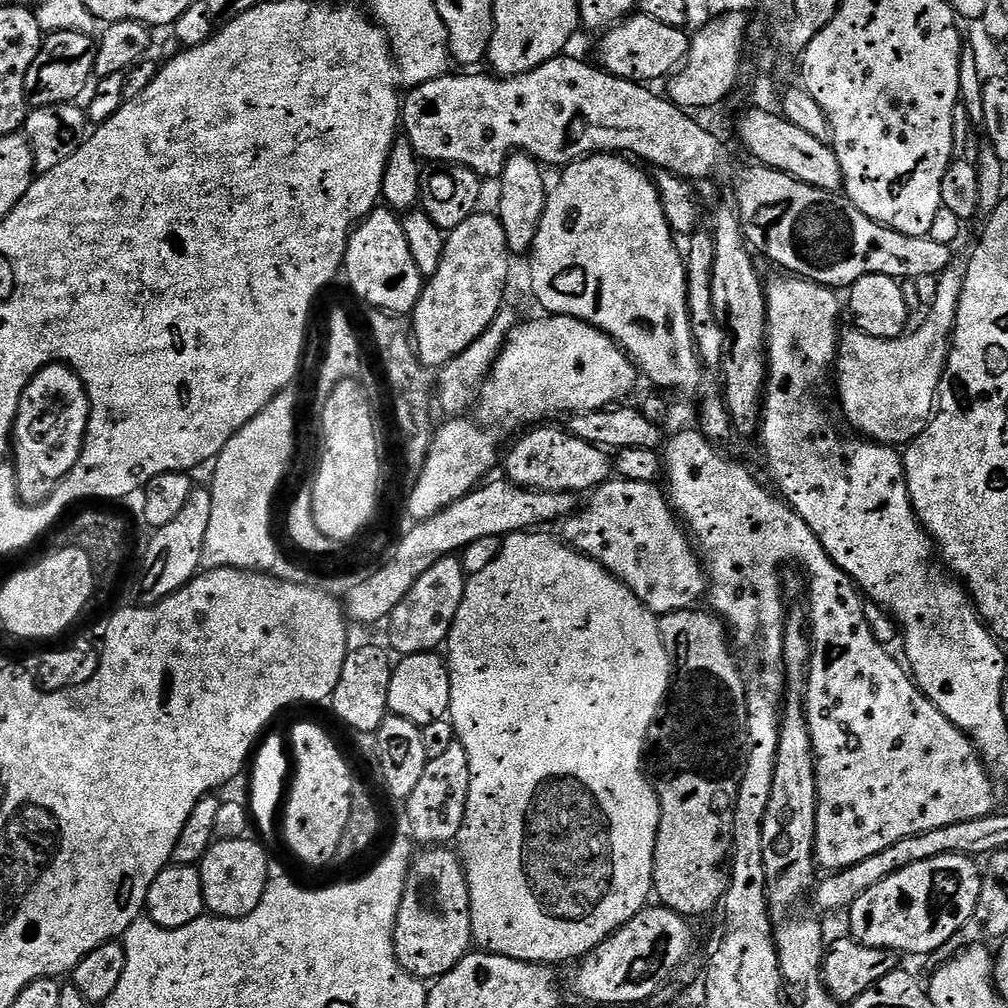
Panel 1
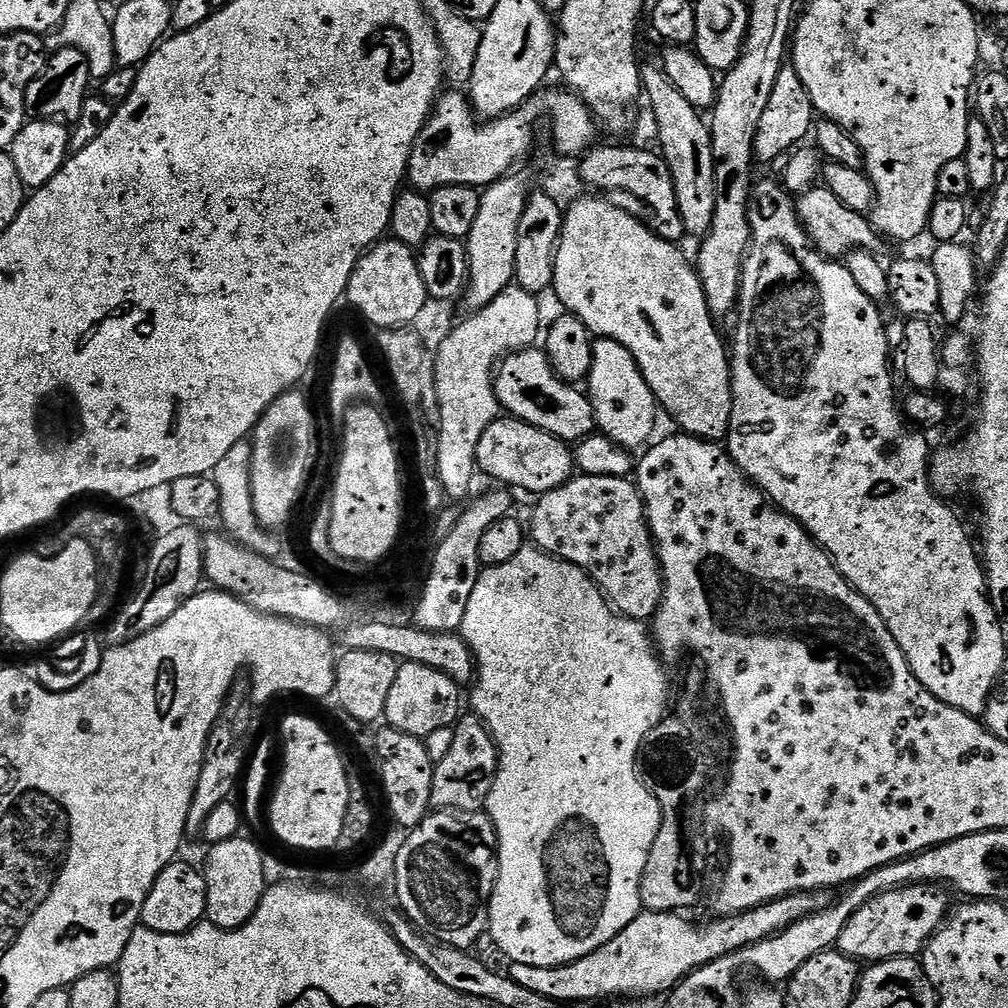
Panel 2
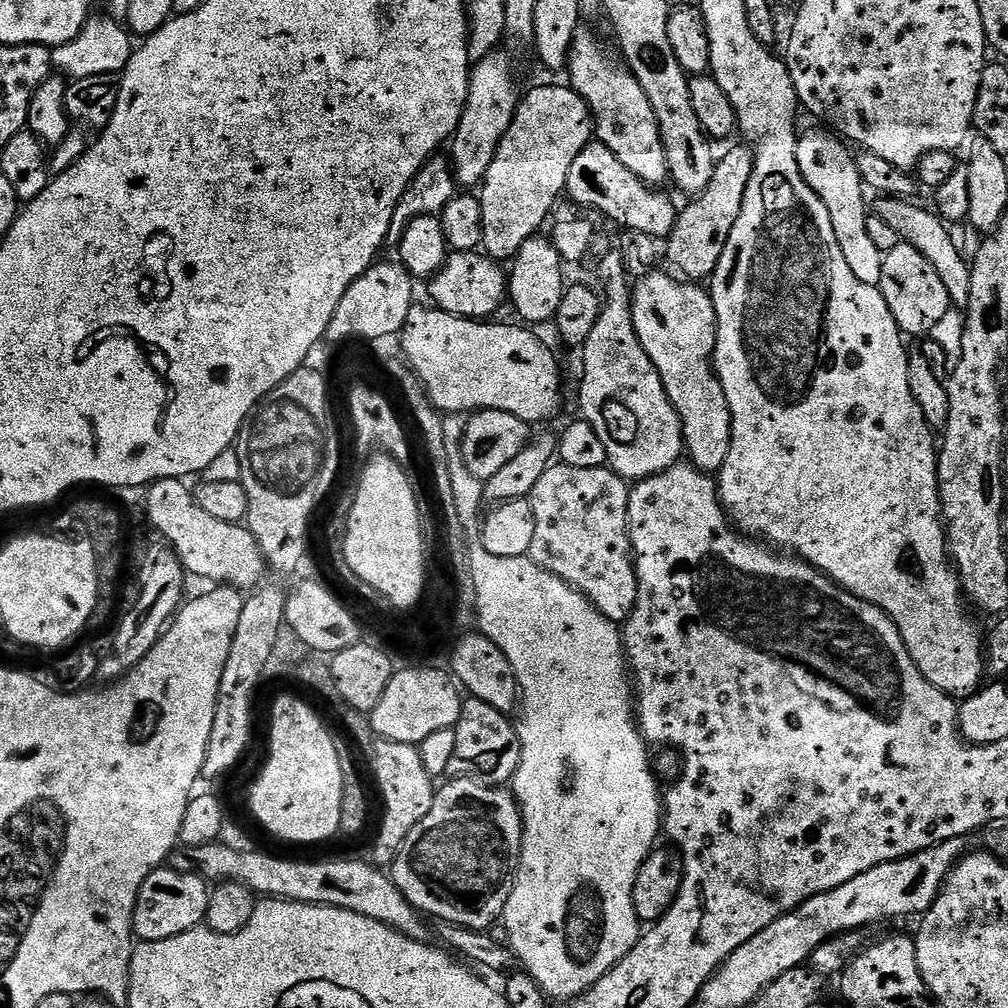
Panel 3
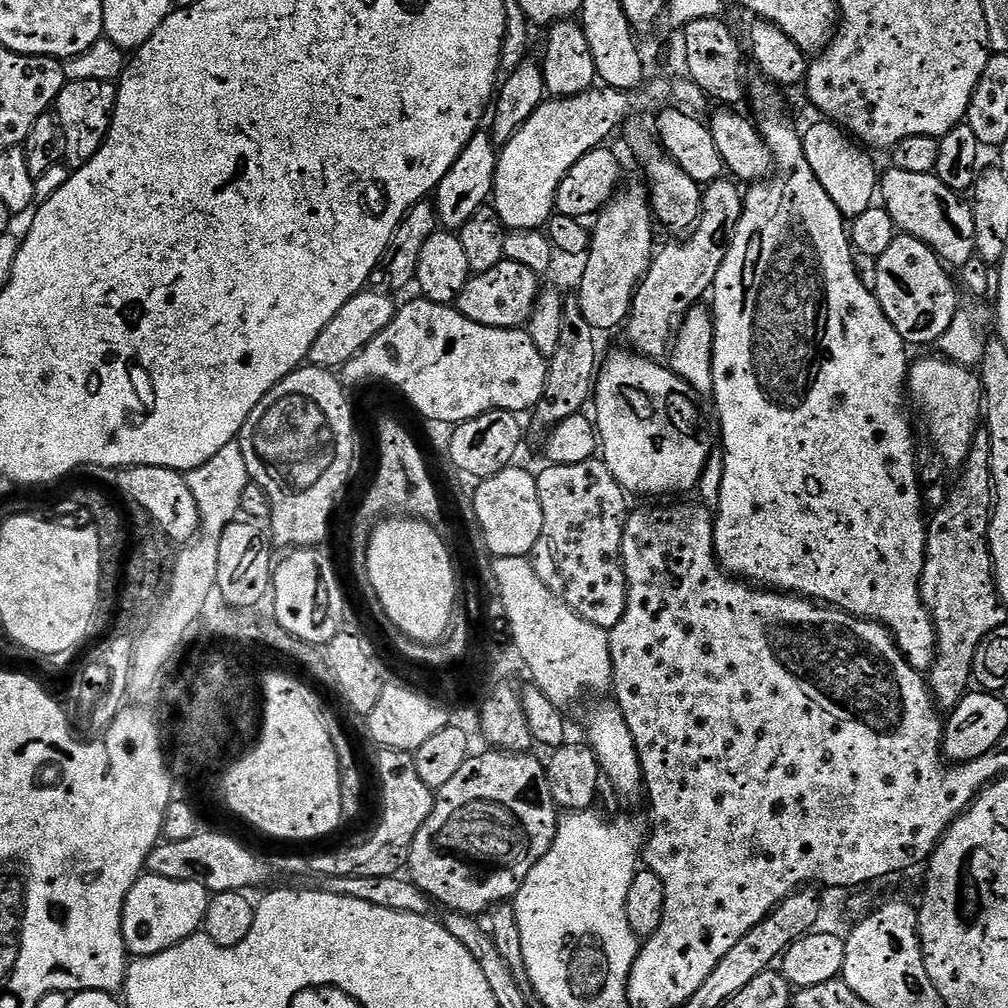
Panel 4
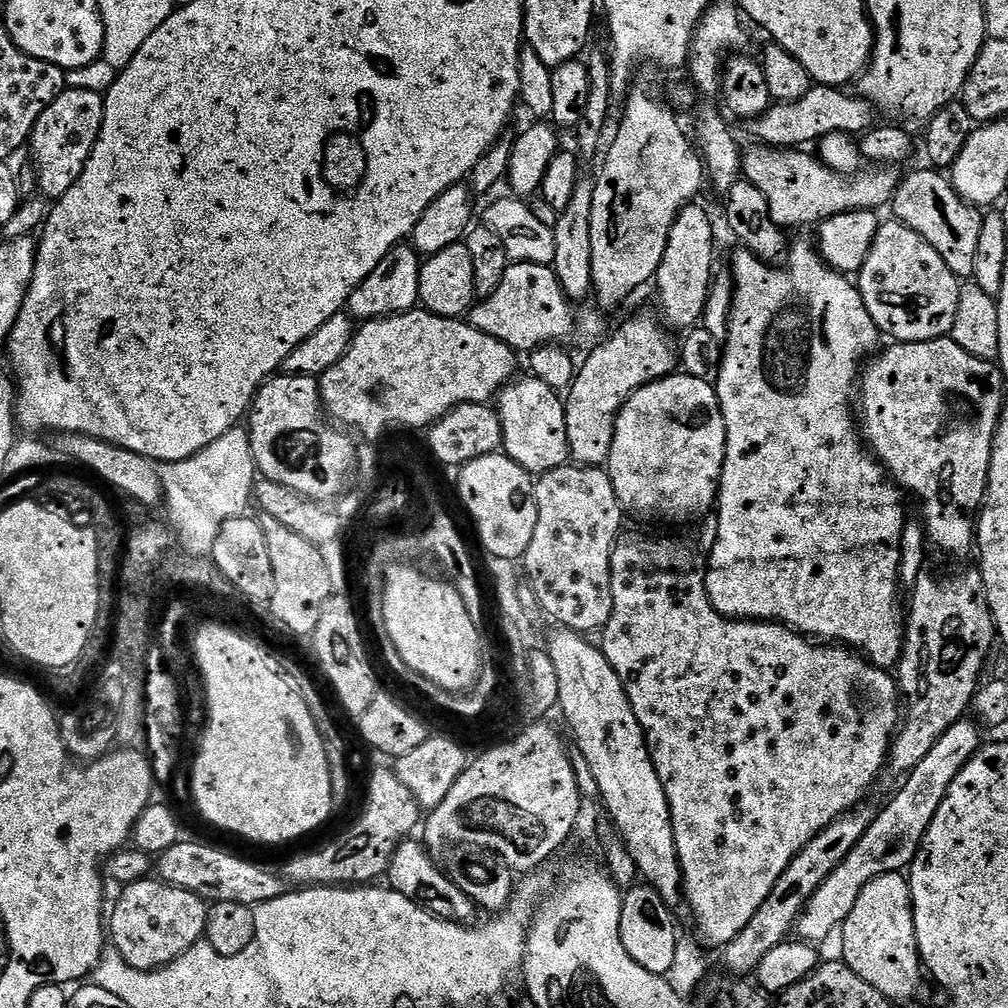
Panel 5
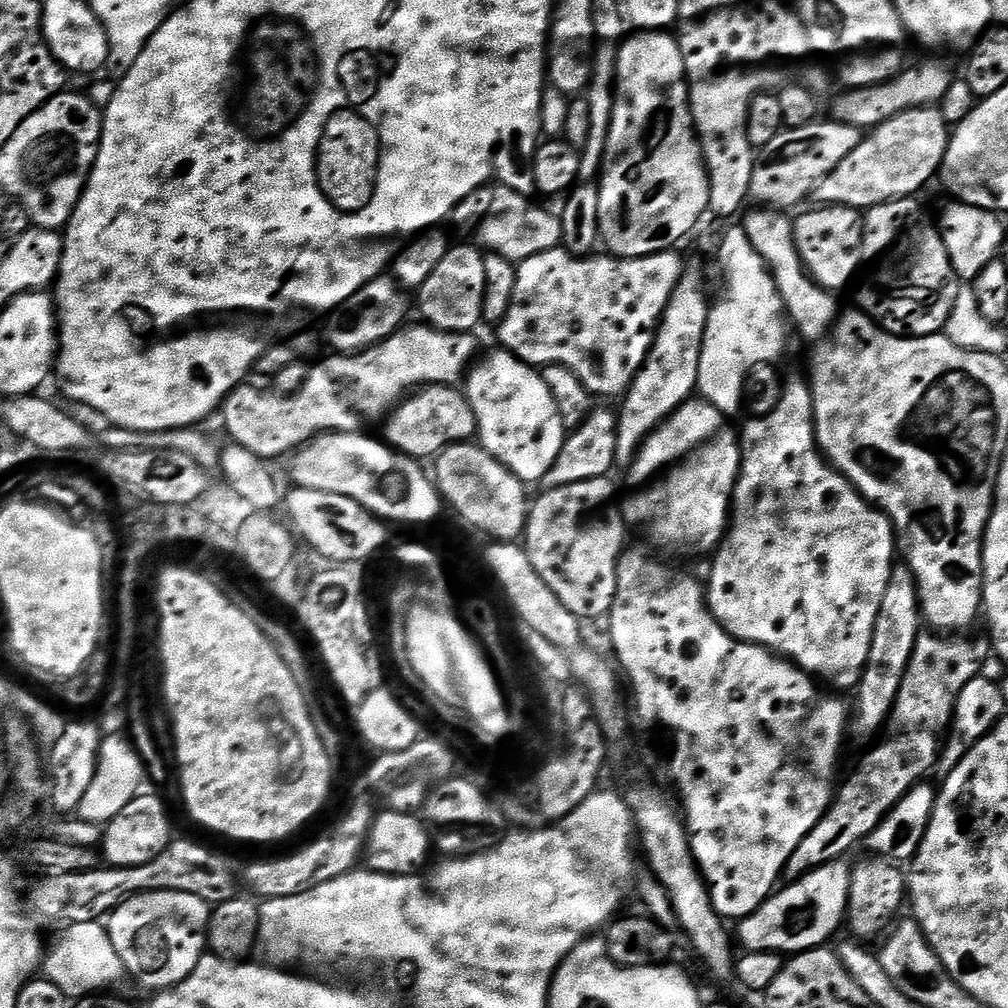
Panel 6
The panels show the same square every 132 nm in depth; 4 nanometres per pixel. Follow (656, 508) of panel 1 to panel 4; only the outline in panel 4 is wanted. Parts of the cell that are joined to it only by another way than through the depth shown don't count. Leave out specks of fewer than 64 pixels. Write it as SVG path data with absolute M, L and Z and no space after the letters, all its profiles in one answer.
M600 458L574 466L548 464L538 472L536 485L542 502L542 534L530 557L534 574L586 622L605 630L618 626L628 601L620 551L630 505L623 486Z

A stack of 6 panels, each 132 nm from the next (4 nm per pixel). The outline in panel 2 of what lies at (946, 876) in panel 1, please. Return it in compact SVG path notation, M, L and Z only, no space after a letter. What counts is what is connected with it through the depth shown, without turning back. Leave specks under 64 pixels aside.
M914 884L876 895L849 918L837 940L837 949L858 962L868 960L872 964L894 957L917 957L949 913L948 892L944 886Z

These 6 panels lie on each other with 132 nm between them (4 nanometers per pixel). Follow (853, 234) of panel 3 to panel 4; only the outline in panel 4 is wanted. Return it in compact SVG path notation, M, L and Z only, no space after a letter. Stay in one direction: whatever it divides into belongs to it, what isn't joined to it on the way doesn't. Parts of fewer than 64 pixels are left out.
M820 122L812 124L808 129L803 129L802 139L806 162L810 162L810 170L822 182L826 194L838 206L838 210L845 218L861 216L873 207L878 196L878 171L876 164L863 152L865 149L839 124Z

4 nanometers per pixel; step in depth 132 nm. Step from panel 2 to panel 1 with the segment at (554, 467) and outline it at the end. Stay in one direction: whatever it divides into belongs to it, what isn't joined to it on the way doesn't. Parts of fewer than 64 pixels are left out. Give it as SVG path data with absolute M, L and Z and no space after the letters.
M536 426L525 431L528 432L525 436L517 435L512 449L503 453L503 475L508 483L516 484L519 488L532 488L535 492L588 494L613 479L614 460L605 449L573 436L563 427L548 427L552 426Z

